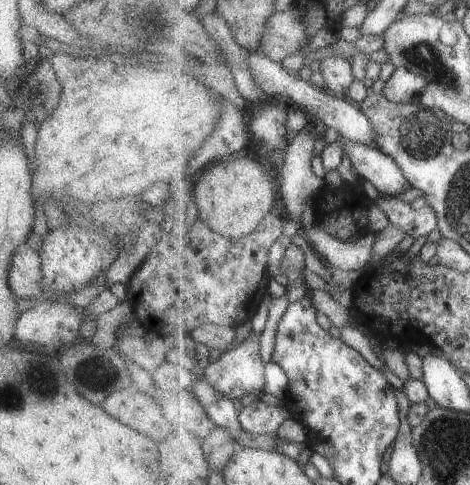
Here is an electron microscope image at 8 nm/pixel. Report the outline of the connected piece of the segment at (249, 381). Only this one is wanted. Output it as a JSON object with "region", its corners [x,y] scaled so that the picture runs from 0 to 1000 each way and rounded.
{"region":[[[534,689],[523,701],[466,734],[447,734],[434,773],[485,823],[509,825],[526,812],[543,812],[551,821],[564,800],[564,748],[555,742],[555,705],[549,689]]]}

